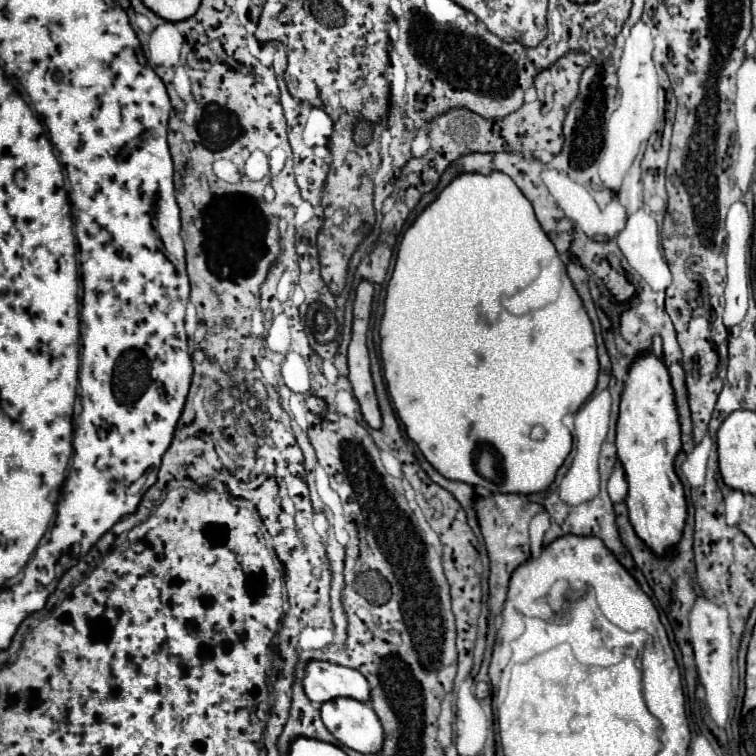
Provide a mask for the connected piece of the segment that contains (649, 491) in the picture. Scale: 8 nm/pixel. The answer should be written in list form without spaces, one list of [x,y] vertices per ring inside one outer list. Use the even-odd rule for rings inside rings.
[[[652,352],[640,356],[628,372],[620,402],[616,448],[618,460],[626,472],[626,506],[636,536],[640,536],[652,552],[668,552],[668,548],[676,548],[686,524],[686,498],[680,478],[674,472],[674,458],[682,448],[680,422],[670,374],[664,362]]]

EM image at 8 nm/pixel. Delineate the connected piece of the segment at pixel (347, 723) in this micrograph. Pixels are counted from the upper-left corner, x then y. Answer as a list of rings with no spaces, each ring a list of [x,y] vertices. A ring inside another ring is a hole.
[[[334,698],[322,704],[322,722],[346,748],[360,754],[376,754],[384,744],[382,724],[376,712],[352,698]]]

